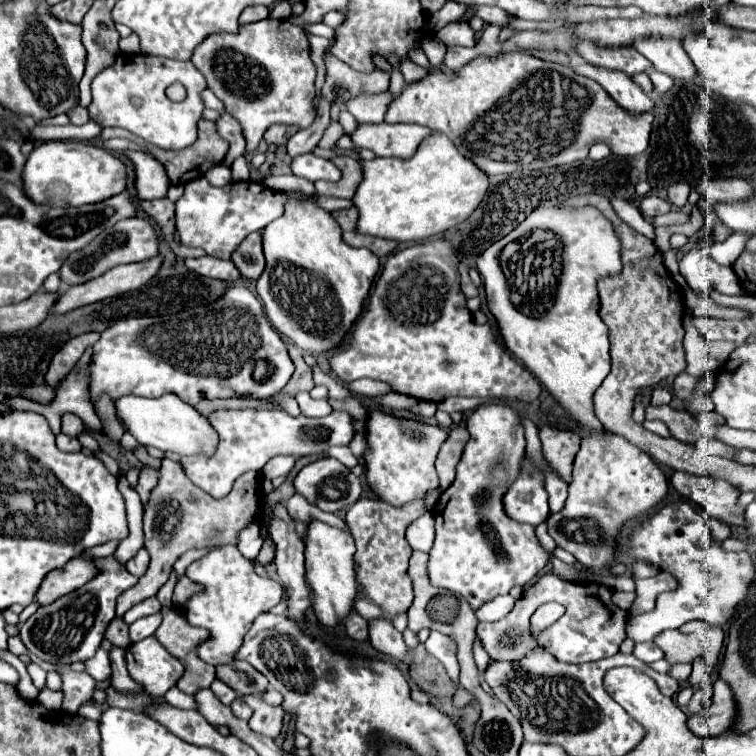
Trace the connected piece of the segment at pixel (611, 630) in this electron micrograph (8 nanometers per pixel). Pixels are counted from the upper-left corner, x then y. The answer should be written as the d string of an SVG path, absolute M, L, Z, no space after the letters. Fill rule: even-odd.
M554 573L542 575L540 579L536 579L532 585L524 589L524 595L516 601L514 609L506 617L494 623L478 623L476 635L482 647L488 651L490 659L496 661L522 661L522 657L526 657L526 653L532 653L536 647L546 649L554 659L562 663L598 661L616 655L620 643L626 639L628 613L616 607L610 597L612 597L612 589L604 585L592 587L590 591L590 585L568 583ZM548 601L556 601L564 605L566 613L548 629L542 629L538 635L532 635L530 617L540 605Z

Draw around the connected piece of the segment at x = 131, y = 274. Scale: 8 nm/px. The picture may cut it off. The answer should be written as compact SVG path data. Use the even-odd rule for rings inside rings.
M156 255L142 263L118 265L92 281L68 287L52 311L68 313L72 309L102 301L106 297L114 297L114 295L122 295L122 293L140 289L142 285L146 285L146 281L150 281L158 273L160 267L162 267L162 255Z

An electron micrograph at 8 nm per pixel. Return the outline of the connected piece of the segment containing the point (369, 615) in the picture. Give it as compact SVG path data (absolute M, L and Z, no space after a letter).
M360 499L356 501L345 517L356 541L356 569L360 595L356 599L356 613L364 619L388 619L394 621L396 615L408 611L410 601L414 601L412 579L408 575L408 561L412 547L408 545L404 533L412 521L426 513L424 499L416 499L404 507L392 507L380 499Z

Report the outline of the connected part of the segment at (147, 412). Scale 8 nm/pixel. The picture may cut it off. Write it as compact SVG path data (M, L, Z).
M136 395L120 397L116 401L116 415L120 417L126 431L140 445L146 445L146 447L172 451L178 455L198 455L198 453L212 455L218 443L218 437L210 427L208 419L174 395L162 395L158 399L146 399Z

